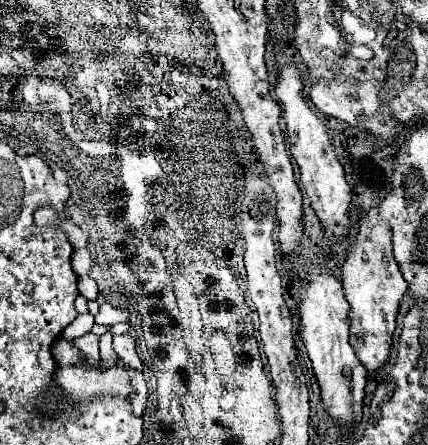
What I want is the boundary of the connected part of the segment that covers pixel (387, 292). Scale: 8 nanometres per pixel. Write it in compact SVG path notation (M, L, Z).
M372 208L360 220L354 248L348 252L342 266L342 286L350 304L350 344L368 374L374 374L387 363L400 300L408 290L408 284L392 256L390 228L378 222L378 208Z

